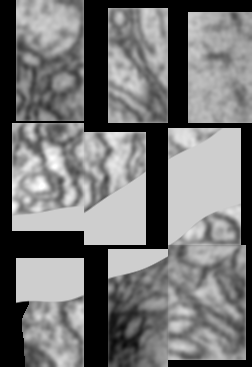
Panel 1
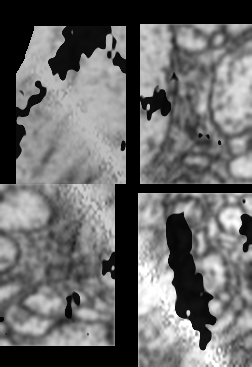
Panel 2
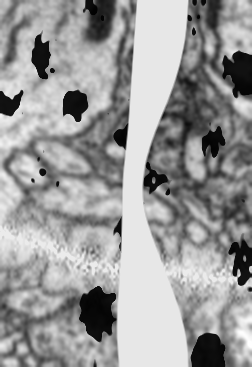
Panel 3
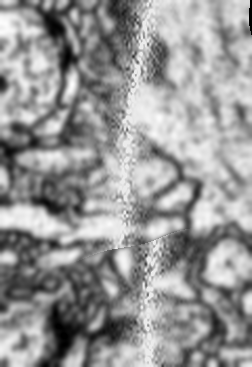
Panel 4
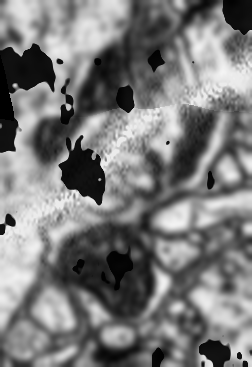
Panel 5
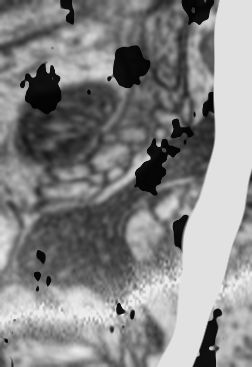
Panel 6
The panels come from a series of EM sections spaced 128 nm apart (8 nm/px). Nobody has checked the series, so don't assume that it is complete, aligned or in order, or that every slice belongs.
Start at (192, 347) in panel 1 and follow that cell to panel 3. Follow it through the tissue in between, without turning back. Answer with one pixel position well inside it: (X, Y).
(5, 345)

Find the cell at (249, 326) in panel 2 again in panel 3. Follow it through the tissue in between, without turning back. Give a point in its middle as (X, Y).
(205, 323)

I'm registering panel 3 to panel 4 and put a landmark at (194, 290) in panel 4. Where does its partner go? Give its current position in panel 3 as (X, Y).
(33, 276)

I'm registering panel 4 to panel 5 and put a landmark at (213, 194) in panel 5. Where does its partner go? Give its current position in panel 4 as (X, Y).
(21, 202)

